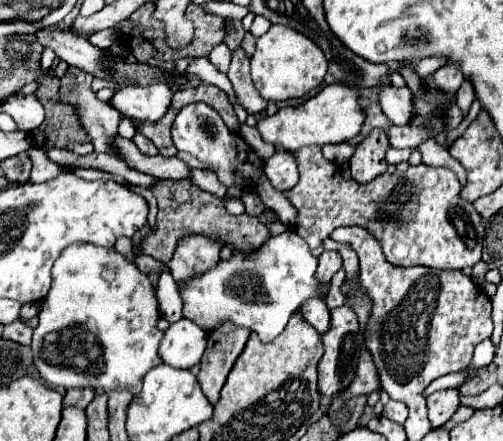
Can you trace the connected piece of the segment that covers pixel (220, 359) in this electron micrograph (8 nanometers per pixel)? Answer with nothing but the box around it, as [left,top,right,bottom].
[198,321,248,405]

